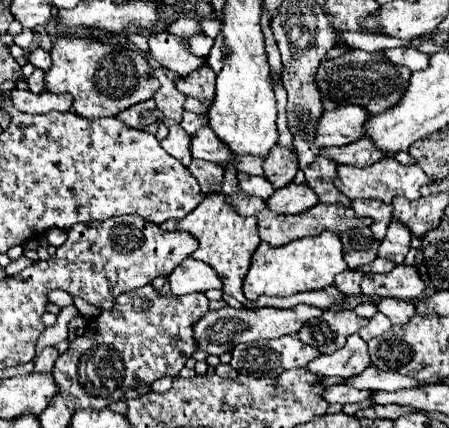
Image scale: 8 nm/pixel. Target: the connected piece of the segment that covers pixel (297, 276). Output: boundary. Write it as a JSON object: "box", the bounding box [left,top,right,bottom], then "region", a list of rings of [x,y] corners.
{"box":[244,232,348,300],"region":[[[322,232],[316,238],[300,238],[278,248],[266,242],[260,242],[260,246],[252,256],[250,270],[244,278],[244,294],[248,300],[256,300],[262,294],[290,296],[296,292],[322,290],[326,286],[332,286],[336,274],[344,272],[346,268],[348,264],[344,262],[340,236],[334,232]]]}

